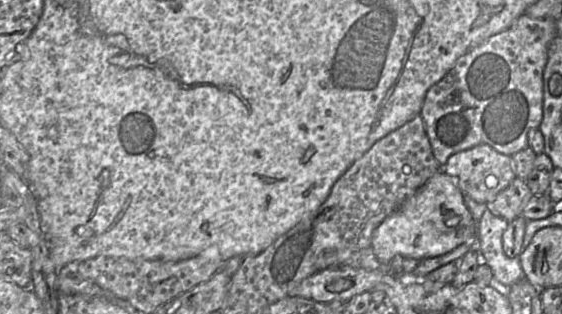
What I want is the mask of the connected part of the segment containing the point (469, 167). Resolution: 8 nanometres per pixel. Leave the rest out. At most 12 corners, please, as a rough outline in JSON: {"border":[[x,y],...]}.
{"border":[[487,144],[451,155],[442,169],[484,204],[516,178],[511,156]]}

